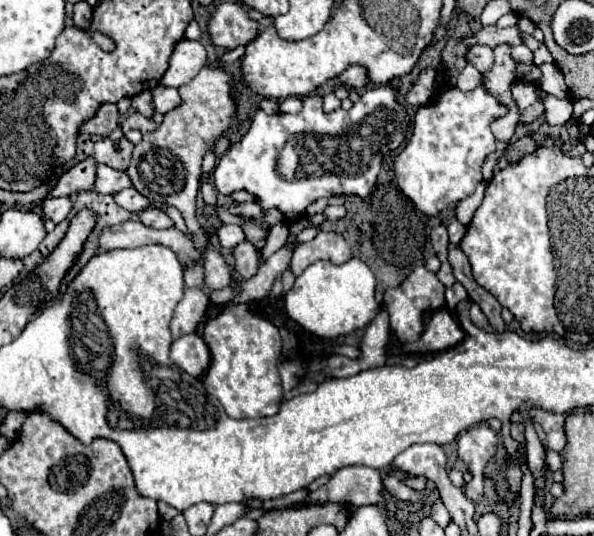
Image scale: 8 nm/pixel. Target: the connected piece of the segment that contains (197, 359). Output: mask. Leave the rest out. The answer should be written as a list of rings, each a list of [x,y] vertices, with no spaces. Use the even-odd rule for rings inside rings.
[[[183,335],[171,345],[171,361],[193,377],[199,377],[209,367],[209,349],[199,335]]]

